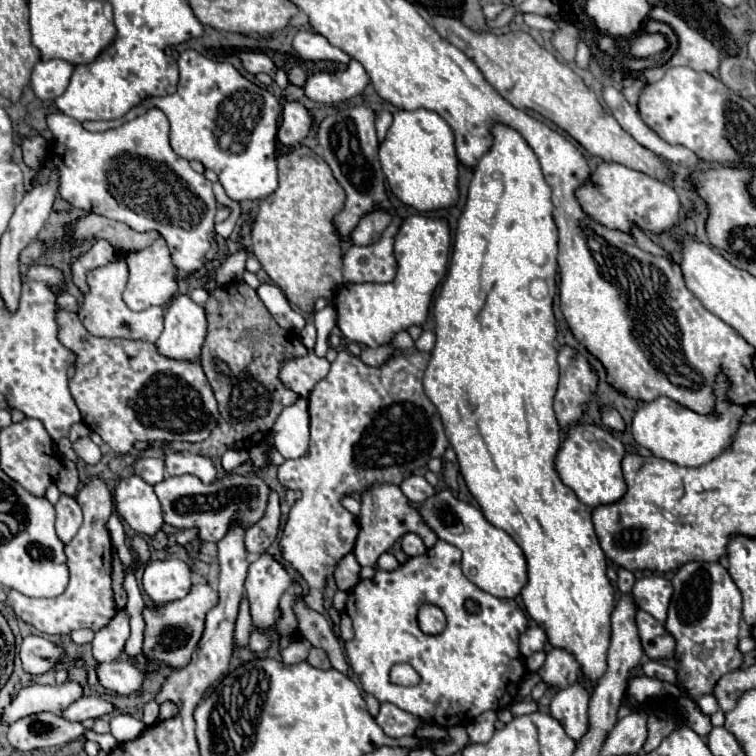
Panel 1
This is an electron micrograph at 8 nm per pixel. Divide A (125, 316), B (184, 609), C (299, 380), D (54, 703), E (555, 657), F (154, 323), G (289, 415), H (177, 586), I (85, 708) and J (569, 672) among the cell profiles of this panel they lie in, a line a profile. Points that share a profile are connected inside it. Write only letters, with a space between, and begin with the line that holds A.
A F
B
C
D
E J
G
H
I

